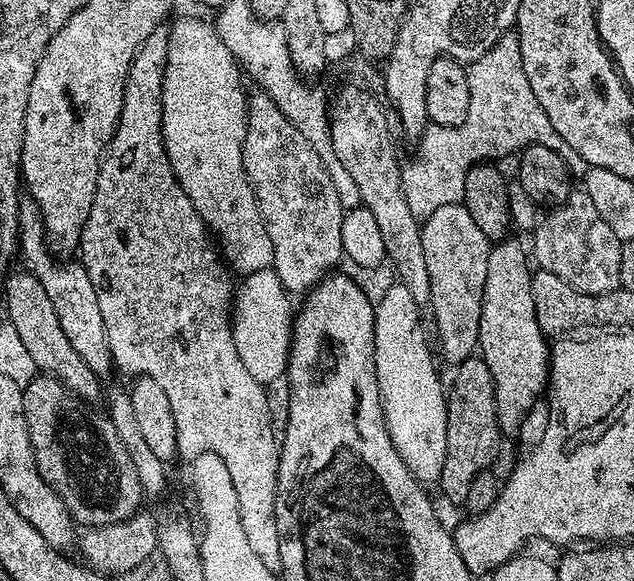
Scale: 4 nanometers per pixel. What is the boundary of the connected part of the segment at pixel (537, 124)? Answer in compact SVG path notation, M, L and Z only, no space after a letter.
M515 32L504 33L500 44L491 49L486 60L475 62L467 72L469 117L461 126L429 124L418 138L420 150L416 158L401 168L400 183L406 203L410 203L410 211L417 219L434 215L438 207L461 204L470 167L489 159L500 159L496 157L508 157L511 153L519 154L529 145L545 145L550 147L550 151L558 151L573 178L583 178L590 167L582 155L578 155L578 151L574 151L574 147L554 131L550 119L546 119L546 111L542 111L542 103L538 103L526 79L526 71L522 71L522 51Z

